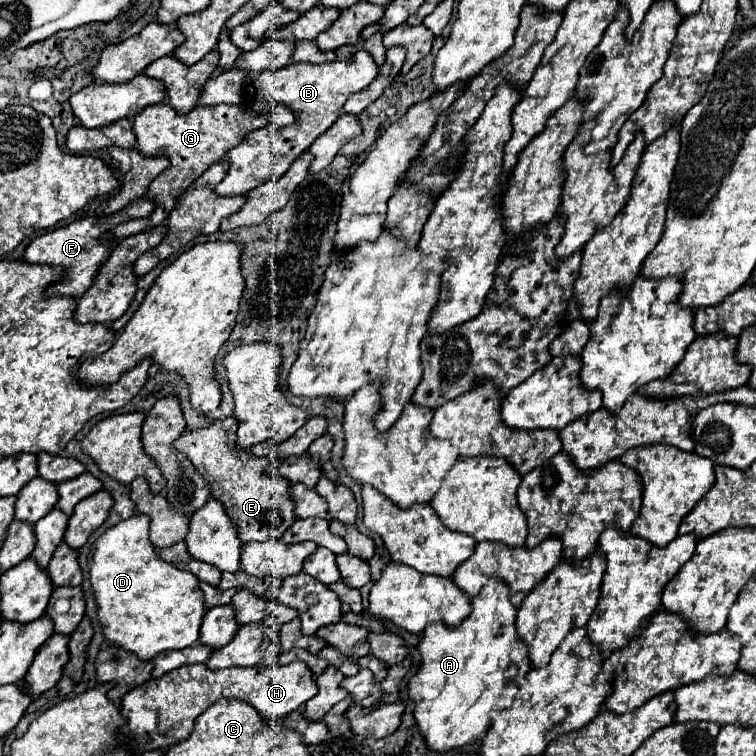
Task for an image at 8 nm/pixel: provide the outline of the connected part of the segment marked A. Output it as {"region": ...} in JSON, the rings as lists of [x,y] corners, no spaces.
{"region":[[[490,579],[480,595],[472,599],[470,617],[458,625],[458,629],[450,629],[442,623],[434,623],[426,627],[420,635],[418,651],[420,665],[416,675],[408,683],[408,697],[415,702],[414,719],[424,737],[424,743],[430,751],[448,753],[452,749],[460,749],[470,745],[476,739],[482,739],[490,729],[495,711],[504,711],[512,705],[518,695],[518,687],[526,673],[533,669],[526,647],[516,635],[516,609],[510,603],[506,583],[498,579]]]}

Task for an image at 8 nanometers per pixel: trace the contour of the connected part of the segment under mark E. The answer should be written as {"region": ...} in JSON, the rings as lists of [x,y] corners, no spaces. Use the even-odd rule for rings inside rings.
{"region":[[[234,417],[214,421],[210,427],[182,433],[182,437],[174,441],[174,449],[190,457],[196,471],[208,483],[212,497],[224,505],[244,545],[254,541],[268,541],[270,537],[282,537],[284,531],[296,521],[288,495],[290,485],[282,477],[268,477],[264,473],[270,465],[278,467],[280,461],[272,457],[254,457],[252,453],[238,449],[234,445],[236,427],[238,421]]]}

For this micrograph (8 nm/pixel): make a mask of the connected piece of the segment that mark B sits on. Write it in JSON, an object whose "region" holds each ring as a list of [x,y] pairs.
{"region":[[[358,51],[350,61],[334,61],[324,65],[312,63],[290,63],[282,69],[268,69],[262,73],[252,73],[248,79],[248,103],[256,113],[268,113],[274,105],[282,103],[292,109],[294,123],[282,129],[258,129],[244,137],[244,141],[226,153],[228,173],[216,185],[216,193],[222,197],[244,195],[250,189],[278,179],[286,173],[296,157],[300,157],[312,143],[318,139],[338,117],[354,91],[366,89],[374,77],[378,75],[378,67],[368,51]]]}

